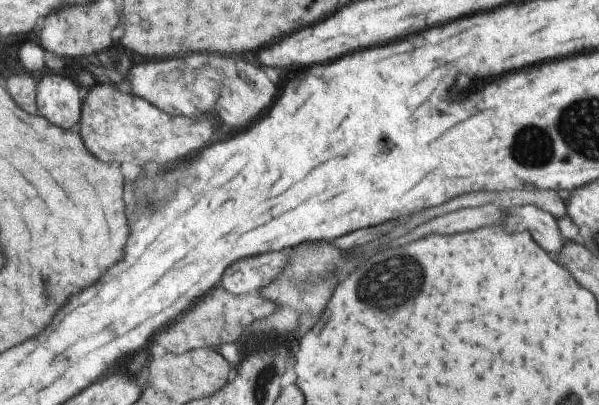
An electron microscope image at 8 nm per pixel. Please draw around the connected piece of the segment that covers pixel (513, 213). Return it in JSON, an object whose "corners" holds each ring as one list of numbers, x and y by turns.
{"corners":[[536,206,512,208,508,212,508,218,500,224,504,224,508,232,530,232,532,240,548,254,556,254,556,258,566,246,558,228,558,220]]}

